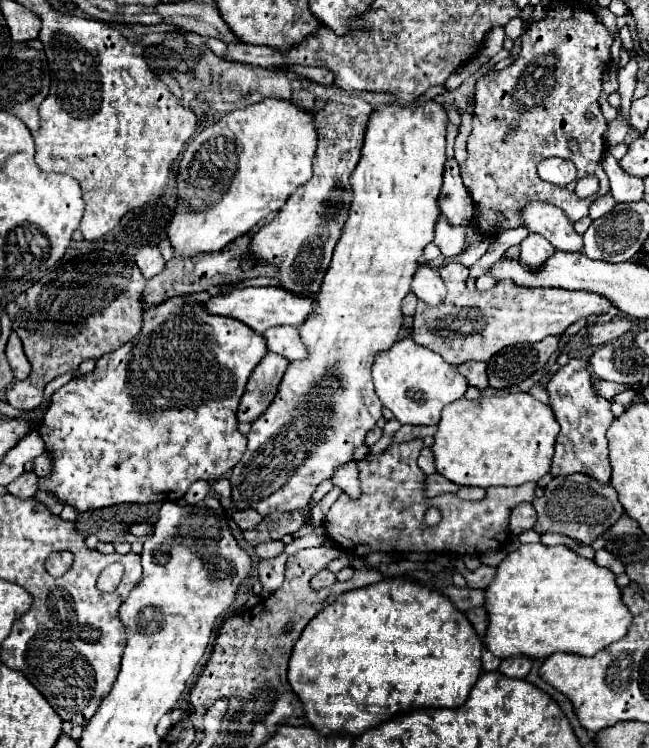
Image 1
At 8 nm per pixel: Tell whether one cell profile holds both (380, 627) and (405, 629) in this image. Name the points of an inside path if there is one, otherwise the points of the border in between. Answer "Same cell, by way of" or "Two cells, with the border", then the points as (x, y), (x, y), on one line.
Same cell, by way of (391, 632)

